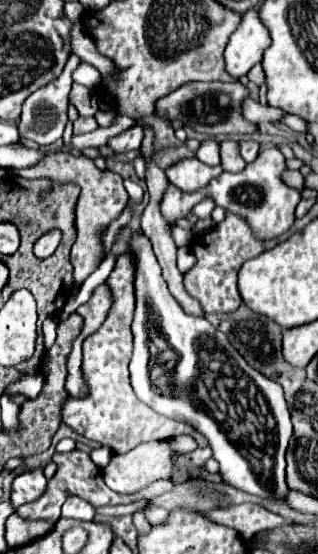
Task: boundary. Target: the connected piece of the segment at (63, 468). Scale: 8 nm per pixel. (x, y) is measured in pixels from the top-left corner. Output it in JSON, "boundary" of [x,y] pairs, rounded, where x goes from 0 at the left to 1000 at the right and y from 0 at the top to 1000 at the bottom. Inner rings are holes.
{"boundary":[[[220,814],[220,818],[170,818],[164,832],[182,839],[182,850],[170,857],[170,865],[151,872],[151,883],[138,890],[138,897],[88,908],[88,912],[69,912],[63,919],[50,919],[50,926],[82,937],[82,940],[157,940],[157,944],[176,944],[189,937],[189,915],[208,904],[208,894],[214,890],[233,890],[258,901],[270,901],[277,908],[289,908],[296,915],[321,915],[321,912],[377,912],[377,908],[415,908],[415,904],[434,904],[434,901],[484,901],[497,894],[509,894],[516,886],[535,886],[541,883],[541,872],[522,868],[522,865],[503,865],[503,868],[484,868],[478,875],[465,875],[459,883],[434,886],[434,890],[415,890],[415,894],[377,894],[365,886],[352,886],[333,872],[327,872],[327,857],[321,850],[296,839],[296,832],[283,829],[277,818],[264,814]]]}

